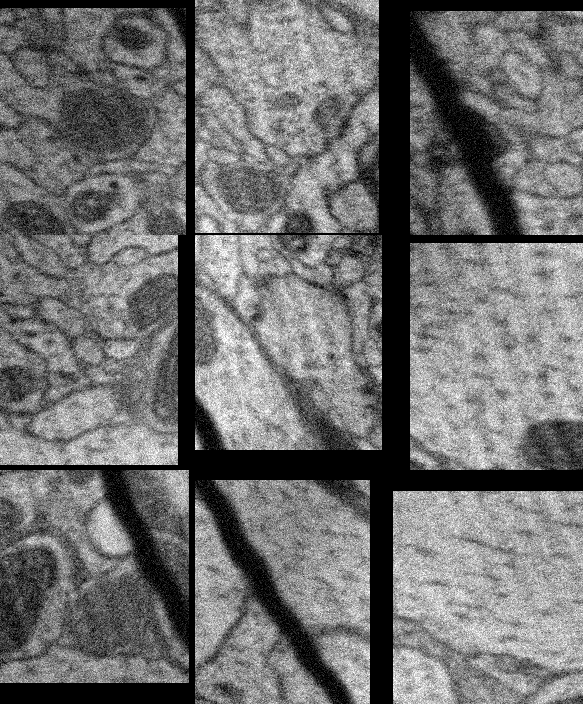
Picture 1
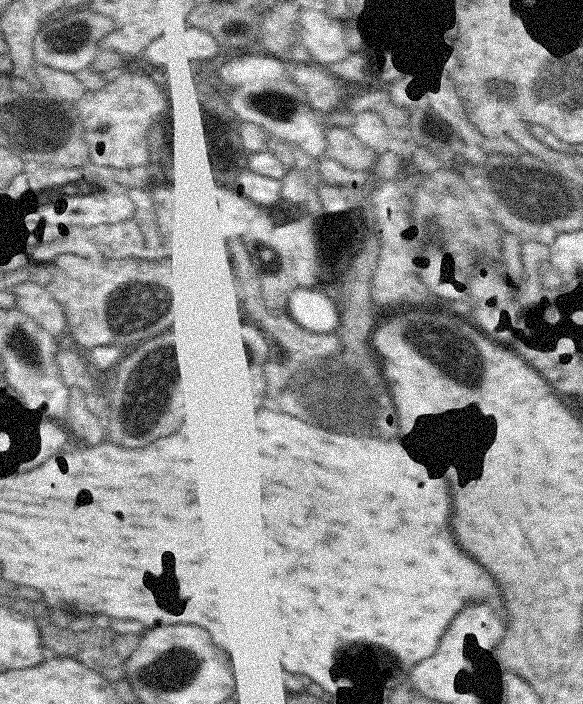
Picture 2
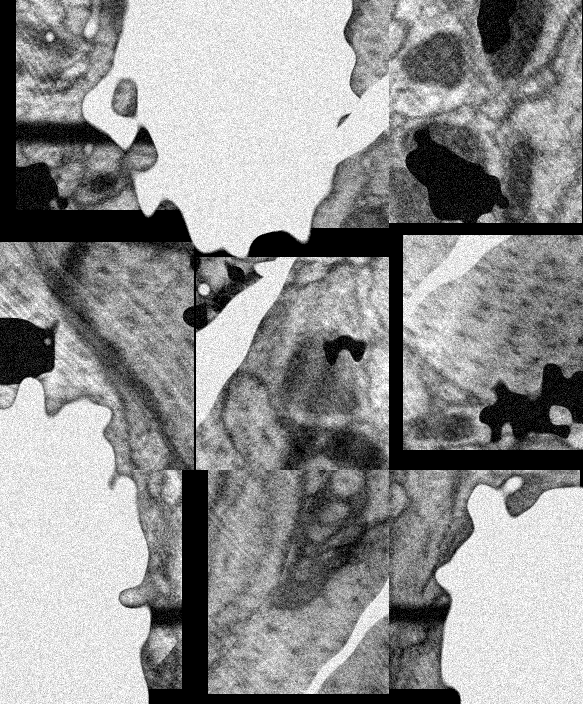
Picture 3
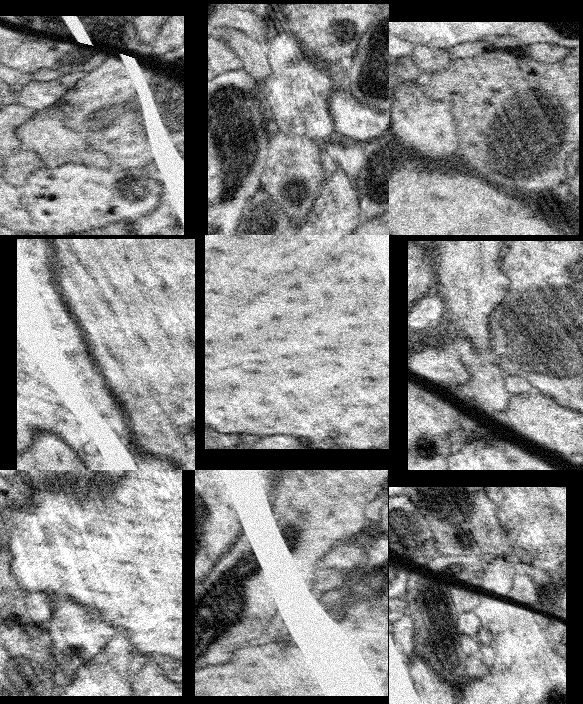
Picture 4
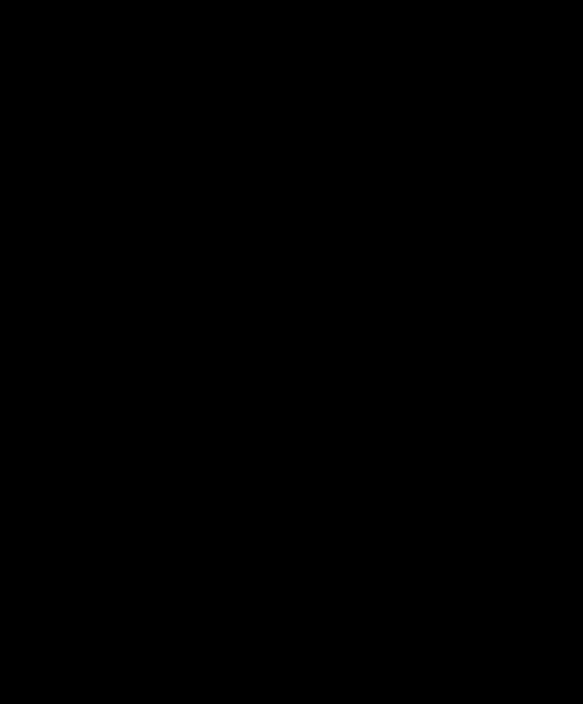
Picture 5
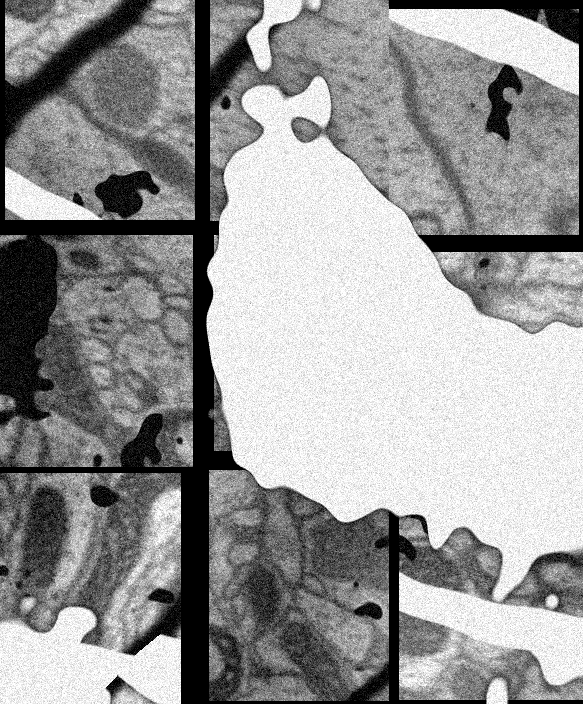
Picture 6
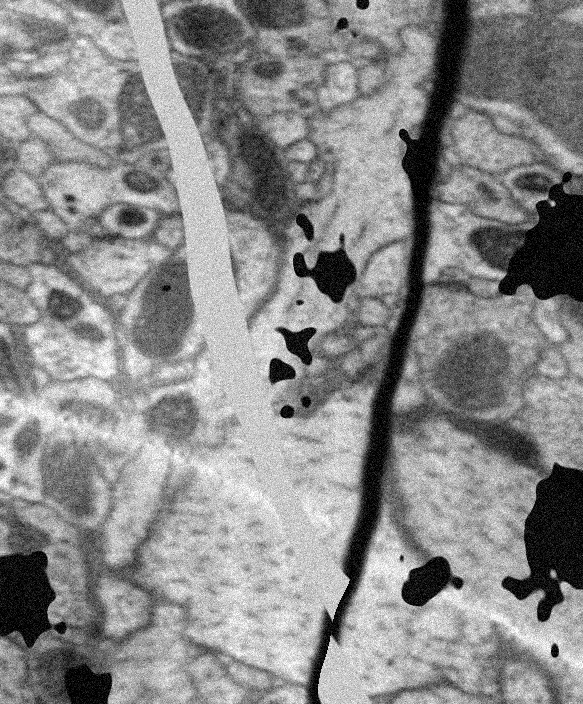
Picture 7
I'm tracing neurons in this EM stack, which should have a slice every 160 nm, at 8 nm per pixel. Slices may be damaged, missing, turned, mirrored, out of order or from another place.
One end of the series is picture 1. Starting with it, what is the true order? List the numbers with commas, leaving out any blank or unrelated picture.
1, 2, 6, 4, 7, 3

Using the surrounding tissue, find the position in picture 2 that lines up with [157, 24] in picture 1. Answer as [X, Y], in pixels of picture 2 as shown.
[88, 29]

